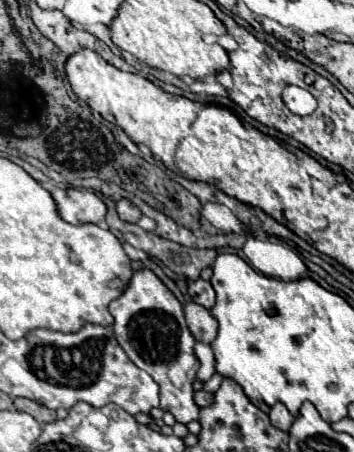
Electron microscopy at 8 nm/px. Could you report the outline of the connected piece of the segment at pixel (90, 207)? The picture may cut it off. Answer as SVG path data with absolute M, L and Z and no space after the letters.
M54 189L52 197L56 199L60 217L70 225L82 223L102 223L106 219L106 205L94 193L86 189Z

